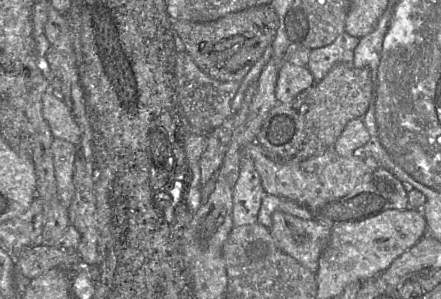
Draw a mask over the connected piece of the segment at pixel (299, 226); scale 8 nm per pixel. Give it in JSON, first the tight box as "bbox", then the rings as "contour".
{"bbox":[269,210,331,274],"contour":[[[278,210],[272,215],[269,229],[282,252],[316,274],[320,255],[331,238],[331,228],[316,220],[304,220]]]}

